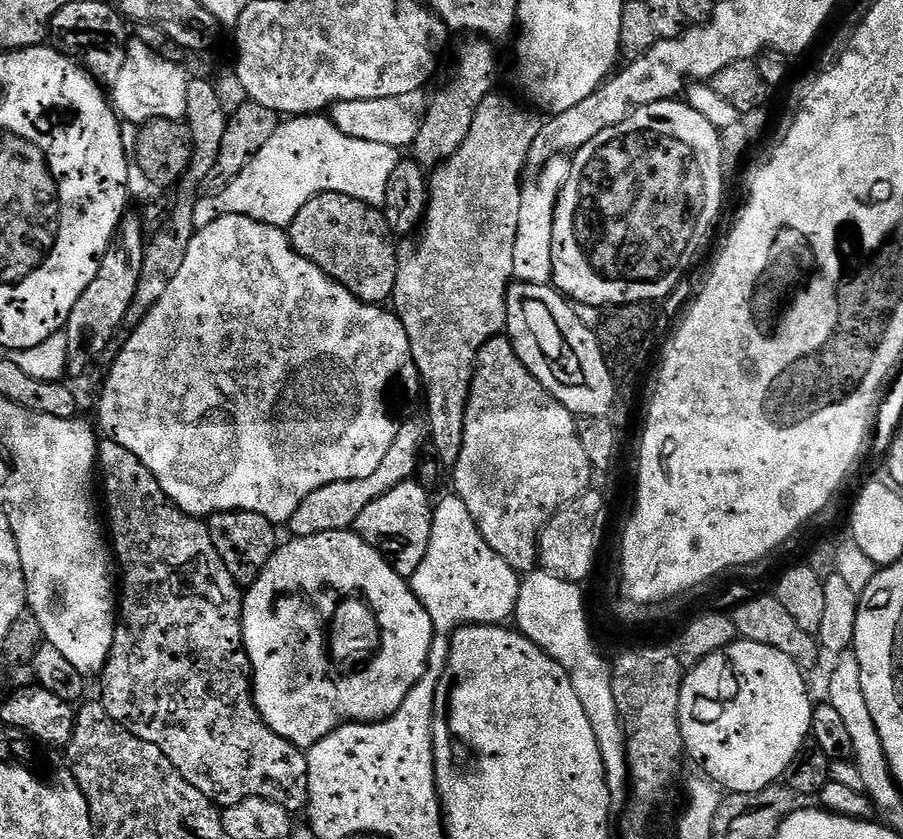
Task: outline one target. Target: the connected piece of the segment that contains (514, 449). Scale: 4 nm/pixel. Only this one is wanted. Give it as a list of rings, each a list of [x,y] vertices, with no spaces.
[[[501,334],[490,338],[490,342],[486,342],[486,346],[482,346],[476,359],[476,369],[472,375],[472,385],[468,395],[466,418],[462,430],[462,450],[458,454],[458,462],[451,467],[450,472],[452,472],[452,484],[456,487],[453,488],[454,495],[462,502],[466,502],[466,510],[470,510],[470,518],[474,518],[486,546],[490,546],[490,550],[494,550],[494,554],[498,554],[498,558],[502,558],[518,574],[537,571],[540,558],[540,532],[560,509],[565,508],[568,504],[573,504],[583,492],[589,491],[593,487],[594,469],[590,458],[586,458],[586,449],[582,447],[582,441],[578,438],[576,422],[577,417],[573,416],[572,411],[566,406],[562,406],[562,402],[558,402],[558,398],[550,395],[542,386],[542,382],[538,382],[538,378],[534,378],[534,374],[530,374],[530,370],[526,370],[526,366],[522,366],[522,358],[518,358],[507,335]]]

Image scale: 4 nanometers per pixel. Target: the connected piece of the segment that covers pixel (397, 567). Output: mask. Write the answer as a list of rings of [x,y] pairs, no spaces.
[[[415,479],[394,486],[386,494],[374,498],[362,514],[358,514],[354,531],[370,546],[374,546],[381,554],[388,557],[392,568],[402,577],[411,578],[422,566],[422,558],[426,558],[426,550],[430,544],[432,529],[433,501],[428,501],[428,492]]]

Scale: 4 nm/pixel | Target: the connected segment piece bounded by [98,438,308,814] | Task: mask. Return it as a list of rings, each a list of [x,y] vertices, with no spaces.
[[[107,438],[101,439],[98,444],[98,480],[104,483],[104,496],[102,492],[102,508],[108,511],[108,520],[106,516],[106,528],[110,533],[111,543],[114,545],[114,560],[118,565],[118,572],[124,577],[118,580],[118,623],[116,633],[114,634],[114,646],[110,646],[110,654],[108,661],[102,673],[102,679],[99,681],[102,703],[106,714],[110,714],[110,718],[114,718],[114,722],[118,722],[130,734],[134,734],[138,738],[142,738],[146,742],[150,742],[154,746],[158,746],[158,750],[162,750],[162,754],[166,754],[166,758],[170,758],[170,762],[174,766],[174,770],[178,770],[178,774],[182,774],[182,778],[186,778],[186,782],[190,782],[190,786],[194,786],[194,790],[202,790],[202,794],[206,794],[206,798],[210,798],[213,804],[221,809],[234,806],[238,802],[242,802],[246,798],[266,798],[270,802],[278,802],[278,806],[282,806],[287,812],[293,814],[303,813],[308,807],[308,757],[295,744],[291,744],[286,738],[282,738],[278,734],[274,734],[274,730],[268,728],[268,723],[260,716],[260,711],[256,709],[256,701],[252,699],[252,665],[248,663],[248,655],[244,652],[244,631],[242,630],[242,614],[244,613],[244,598],[242,595],[241,585],[236,583],[236,579],[230,574],[230,570],[226,570],[226,566],[222,562],[222,558],[218,554],[218,550],[214,550],[214,542],[210,538],[210,530],[207,523],[201,517],[191,516],[188,512],[184,512],[181,508],[177,508],[173,504],[172,499],[162,490],[162,486],[158,486],[158,478],[154,478],[154,474],[150,474],[150,470],[146,470],[146,466],[137,456],[130,454],[130,450],[126,450],[126,446],[118,446],[116,440]]]

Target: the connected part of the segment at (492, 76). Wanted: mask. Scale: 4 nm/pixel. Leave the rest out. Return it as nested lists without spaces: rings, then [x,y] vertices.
[[[468,38],[456,56],[456,69],[445,88],[431,93],[428,108],[424,112],[424,120],[416,135],[414,159],[426,170],[435,169],[449,160],[466,142],[470,134],[470,126],[474,126],[474,118],[478,114],[478,106],[484,99],[493,95],[496,79],[500,76],[500,60],[496,57],[496,48],[491,39]]]

